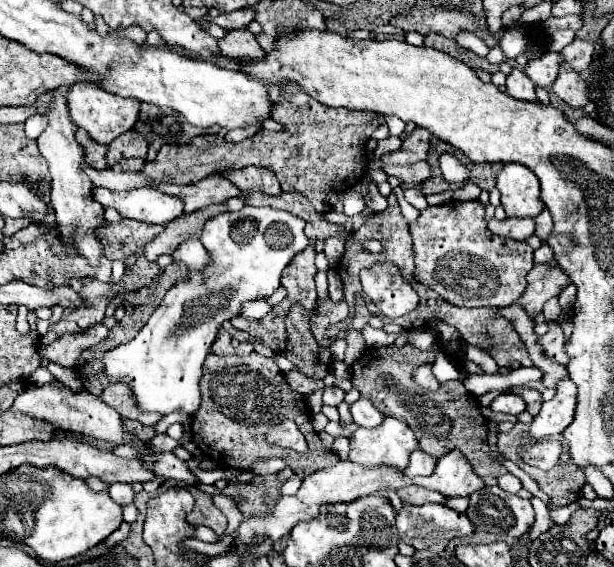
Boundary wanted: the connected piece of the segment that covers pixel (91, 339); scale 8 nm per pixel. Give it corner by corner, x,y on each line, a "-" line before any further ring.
97,324
97,326
89,328
87,332
61,336
59,340
55,340
53,344
49,344
45,348
45,356
47,356
47,360
53,360
67,368
73,368
77,364
81,352
99,344
107,334
109,334
109,330
103,324

